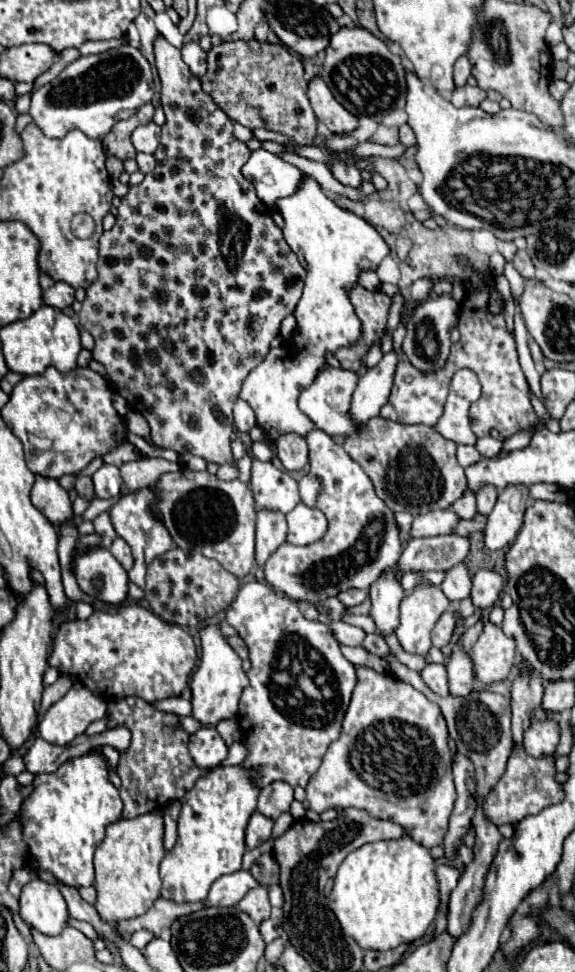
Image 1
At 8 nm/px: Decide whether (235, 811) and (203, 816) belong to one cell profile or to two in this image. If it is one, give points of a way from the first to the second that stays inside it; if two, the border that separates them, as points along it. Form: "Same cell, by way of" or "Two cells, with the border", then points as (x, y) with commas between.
Same cell, by way of (224, 810)

